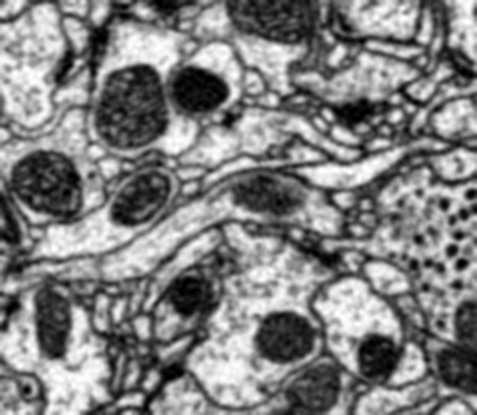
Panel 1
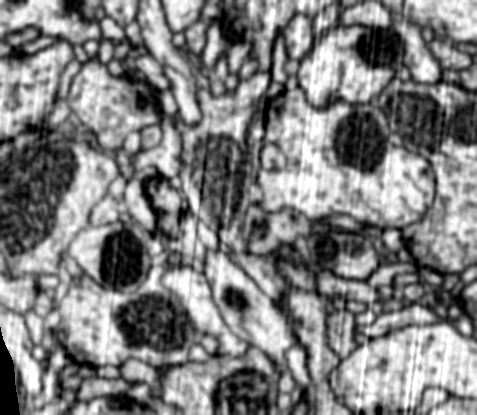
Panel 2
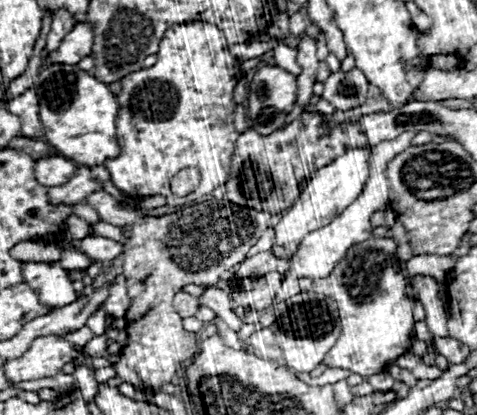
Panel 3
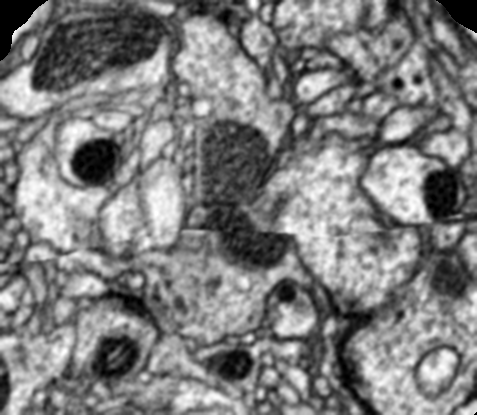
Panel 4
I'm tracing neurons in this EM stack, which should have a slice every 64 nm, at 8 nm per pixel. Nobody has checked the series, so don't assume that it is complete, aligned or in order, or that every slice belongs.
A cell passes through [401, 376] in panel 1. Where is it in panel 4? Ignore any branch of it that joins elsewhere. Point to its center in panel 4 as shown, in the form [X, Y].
[453, 145]

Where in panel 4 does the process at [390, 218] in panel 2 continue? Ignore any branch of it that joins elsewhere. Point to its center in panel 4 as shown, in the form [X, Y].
[358, 240]

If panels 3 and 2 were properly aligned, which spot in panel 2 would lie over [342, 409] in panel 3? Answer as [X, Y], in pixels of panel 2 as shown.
[24, 281]

